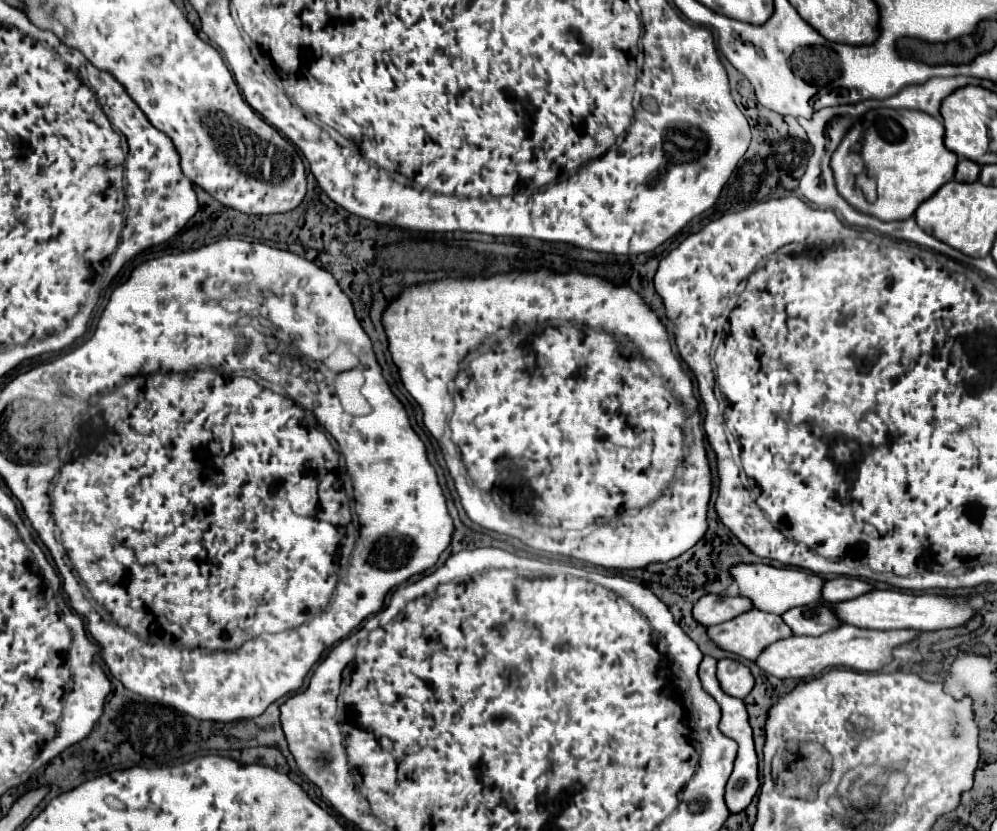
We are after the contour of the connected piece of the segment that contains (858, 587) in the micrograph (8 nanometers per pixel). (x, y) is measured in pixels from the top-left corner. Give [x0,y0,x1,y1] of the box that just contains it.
[822,577,874,603]

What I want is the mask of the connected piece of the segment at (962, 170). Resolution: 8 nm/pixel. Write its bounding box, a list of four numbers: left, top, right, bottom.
[954,159,980,183]

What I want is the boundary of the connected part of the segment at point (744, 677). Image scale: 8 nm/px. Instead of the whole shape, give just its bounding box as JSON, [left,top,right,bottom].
[718,659,754,699]

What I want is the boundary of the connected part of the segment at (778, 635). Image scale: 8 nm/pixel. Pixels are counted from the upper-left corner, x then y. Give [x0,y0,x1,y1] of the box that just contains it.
[708,609,792,661]

